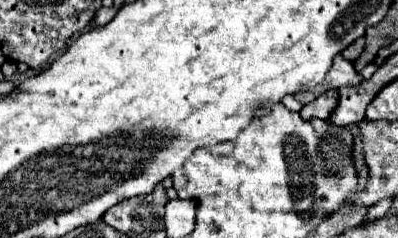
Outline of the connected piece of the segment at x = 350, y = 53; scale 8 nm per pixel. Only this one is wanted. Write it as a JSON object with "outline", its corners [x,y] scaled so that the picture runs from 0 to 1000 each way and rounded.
{"outline":[[[902,155],[897,172],[887,172],[887,189],[877,189],[872,206],[862,206],[857,231],[867,248],[877,248],[877,256],[892,256],[912,223],[912,189],[917,189],[917,155]]]}

